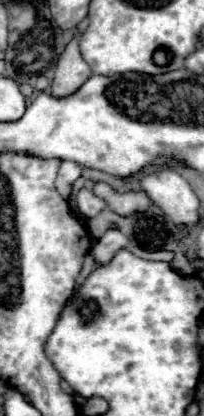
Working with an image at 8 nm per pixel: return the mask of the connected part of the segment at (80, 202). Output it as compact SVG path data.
M81 188L79 192L77 192L77 210L79 210L79 214L83 214L85 218L93 218L93 216L97 216L103 208L105 208L105 202L101 202L101 198L97 198L91 190L87 190L87 188Z

